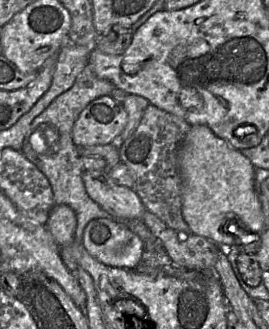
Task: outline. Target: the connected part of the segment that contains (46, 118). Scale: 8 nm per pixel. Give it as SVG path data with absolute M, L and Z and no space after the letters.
M90 71L80 74L73 86L58 96L40 115L32 122L28 129L21 152L31 161L49 180L55 206L67 205L71 207L77 218L74 241L67 246L60 247L60 256L69 271L75 274L78 269L79 245L82 244L83 231L93 219L105 218L117 222L114 217L96 203L86 192L82 174L85 170L77 146L73 142L72 130L82 110L93 100L109 96L115 86L108 80L96 77Z

